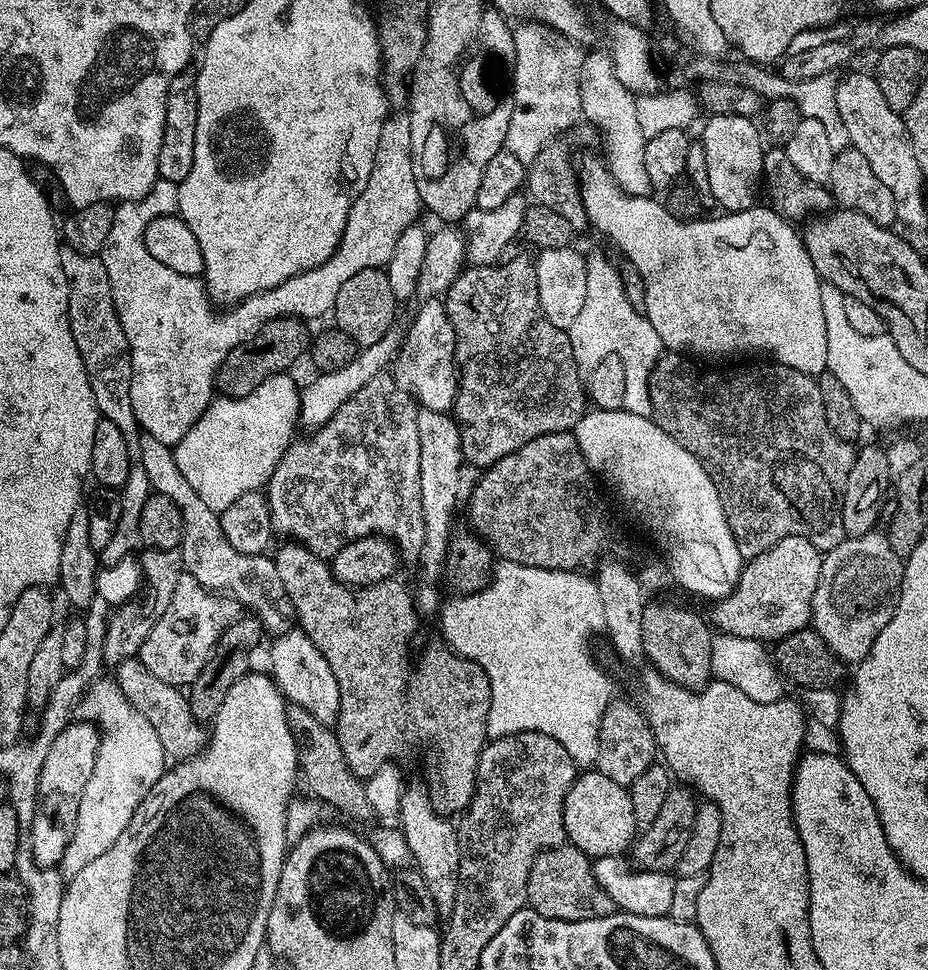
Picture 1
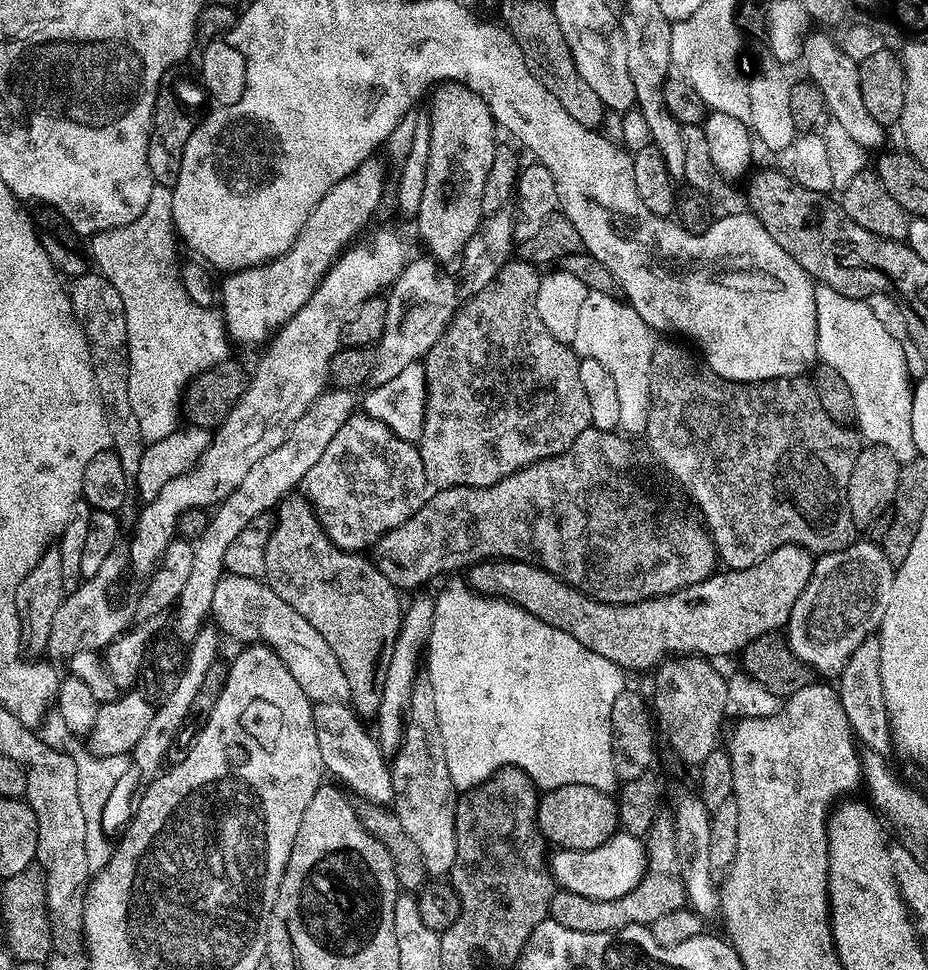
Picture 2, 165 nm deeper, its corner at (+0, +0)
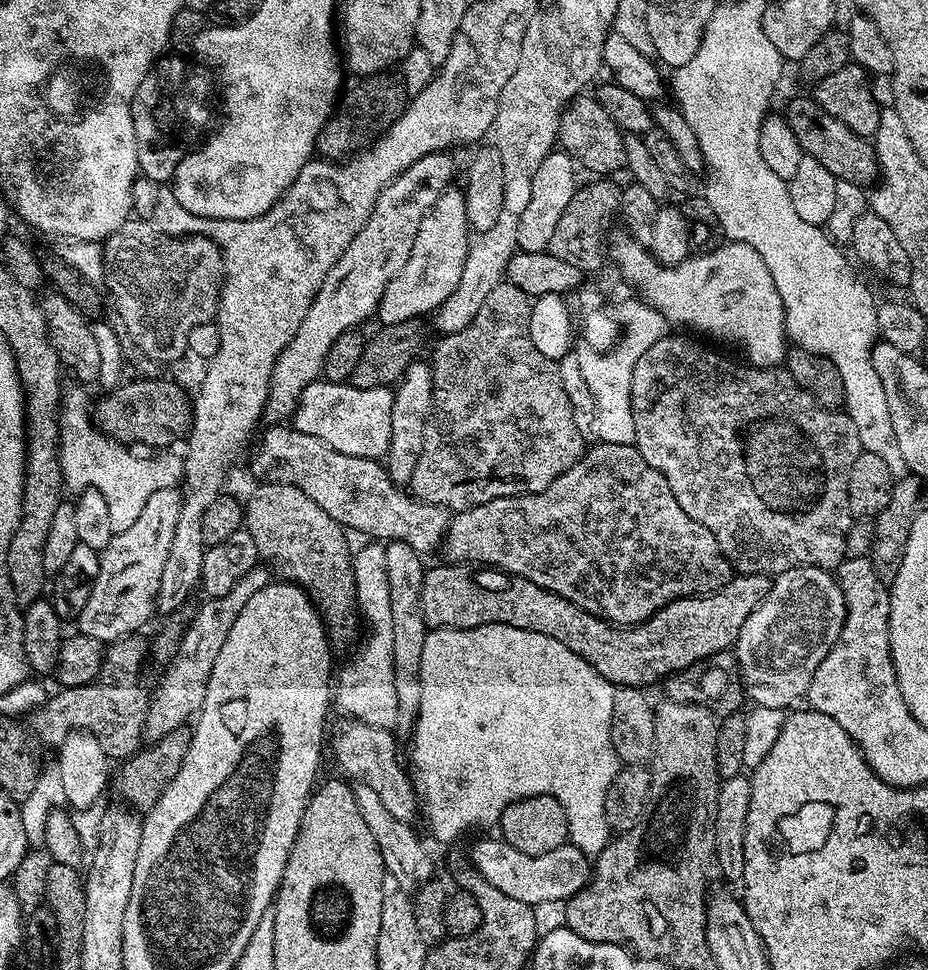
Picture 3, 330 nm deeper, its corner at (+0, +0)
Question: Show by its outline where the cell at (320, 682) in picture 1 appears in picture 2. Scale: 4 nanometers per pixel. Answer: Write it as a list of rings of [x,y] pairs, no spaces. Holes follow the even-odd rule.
[[[328,702],[320,703],[322,705],[314,712],[314,720],[319,726],[316,737],[320,743],[323,761],[329,769],[332,767],[336,771],[337,778],[341,780],[339,783],[349,793],[350,791],[357,792],[361,801],[381,806],[391,805],[394,798],[392,776],[385,770],[385,767],[384,770],[382,768],[381,763],[384,760],[377,741],[364,736],[361,726],[357,724],[359,721],[354,719],[353,711],[347,705],[344,707],[324,703]]]

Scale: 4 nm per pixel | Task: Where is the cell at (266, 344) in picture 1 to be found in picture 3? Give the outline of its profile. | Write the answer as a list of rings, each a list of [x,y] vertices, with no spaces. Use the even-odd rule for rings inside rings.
[[[132,380],[121,383],[111,394],[104,394],[94,404],[94,423],[105,436],[125,446],[145,444],[148,448],[168,448],[185,439],[192,431],[190,396],[180,384],[172,380]],[[129,383],[129,384],[128,384]]]

